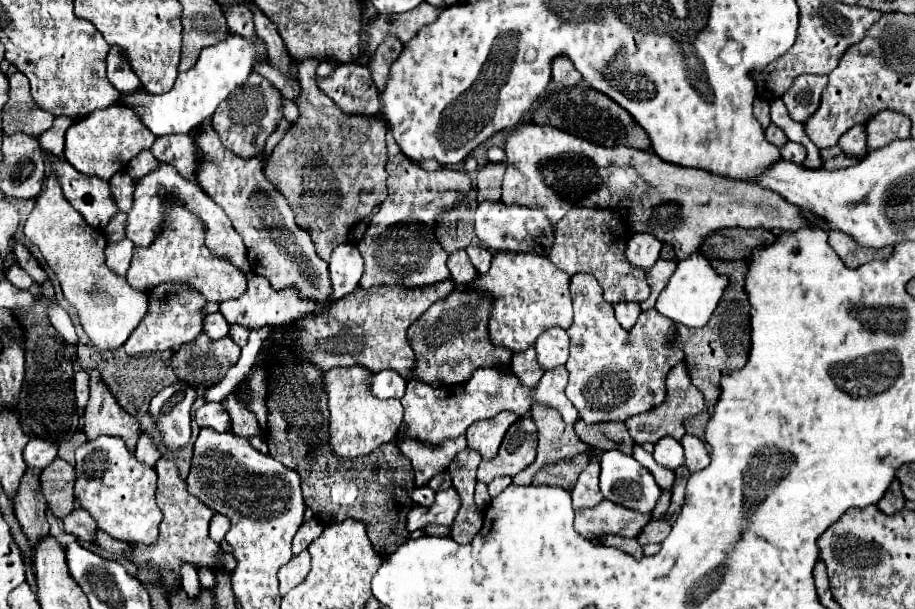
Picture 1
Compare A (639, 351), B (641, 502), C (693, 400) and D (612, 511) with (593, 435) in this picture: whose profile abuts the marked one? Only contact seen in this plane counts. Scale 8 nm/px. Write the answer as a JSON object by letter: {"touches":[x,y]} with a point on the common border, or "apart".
{"A":{"touches":[601,422]},"B":{"touches":[618,450]},"C":{"touches":[629,433]},"D":"apart"}

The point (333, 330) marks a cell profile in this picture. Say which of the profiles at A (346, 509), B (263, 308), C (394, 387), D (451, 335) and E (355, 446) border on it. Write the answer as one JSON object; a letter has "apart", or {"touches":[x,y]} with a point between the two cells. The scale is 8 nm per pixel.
{"A":{"touches":[302,353]},"B":{"touches":[305,316]},"C":{"touches":[391,369]},"D":{"touches":[415,322]},"E":{"touches":[351,366]}}

